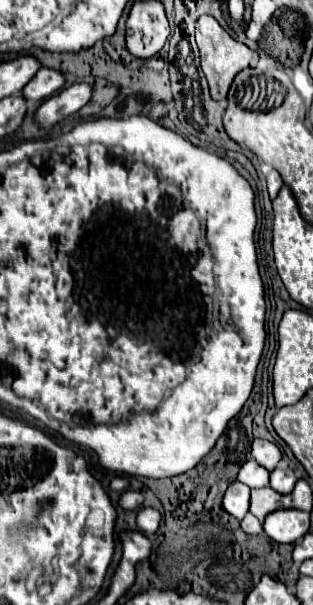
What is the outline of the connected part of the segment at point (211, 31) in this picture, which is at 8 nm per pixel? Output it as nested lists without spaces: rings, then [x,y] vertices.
[[[201,16],[197,20],[197,46],[199,46],[199,54],[201,54],[201,68],[209,80],[209,88],[211,88],[211,98],[213,100],[225,100],[229,86],[233,82],[233,78],[249,68],[249,66],[257,66],[257,52],[249,50],[245,44],[233,40],[213,16]]]

